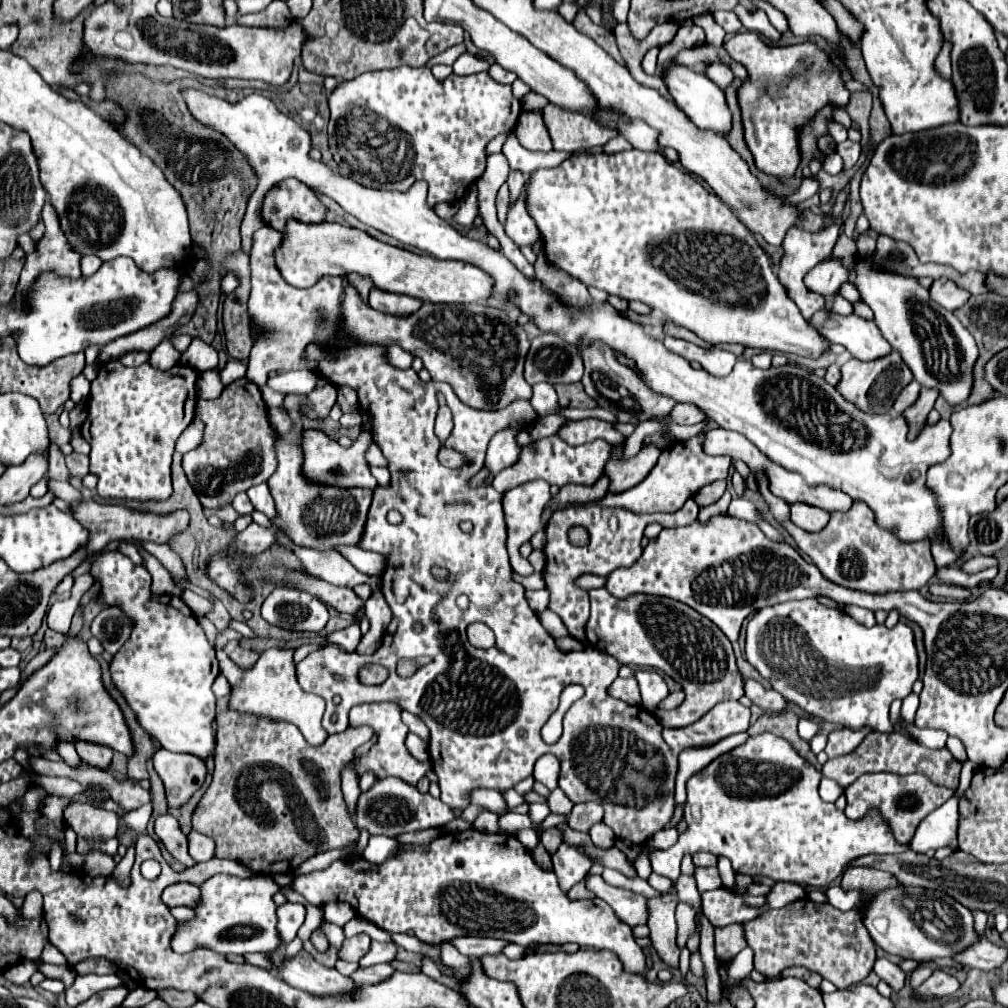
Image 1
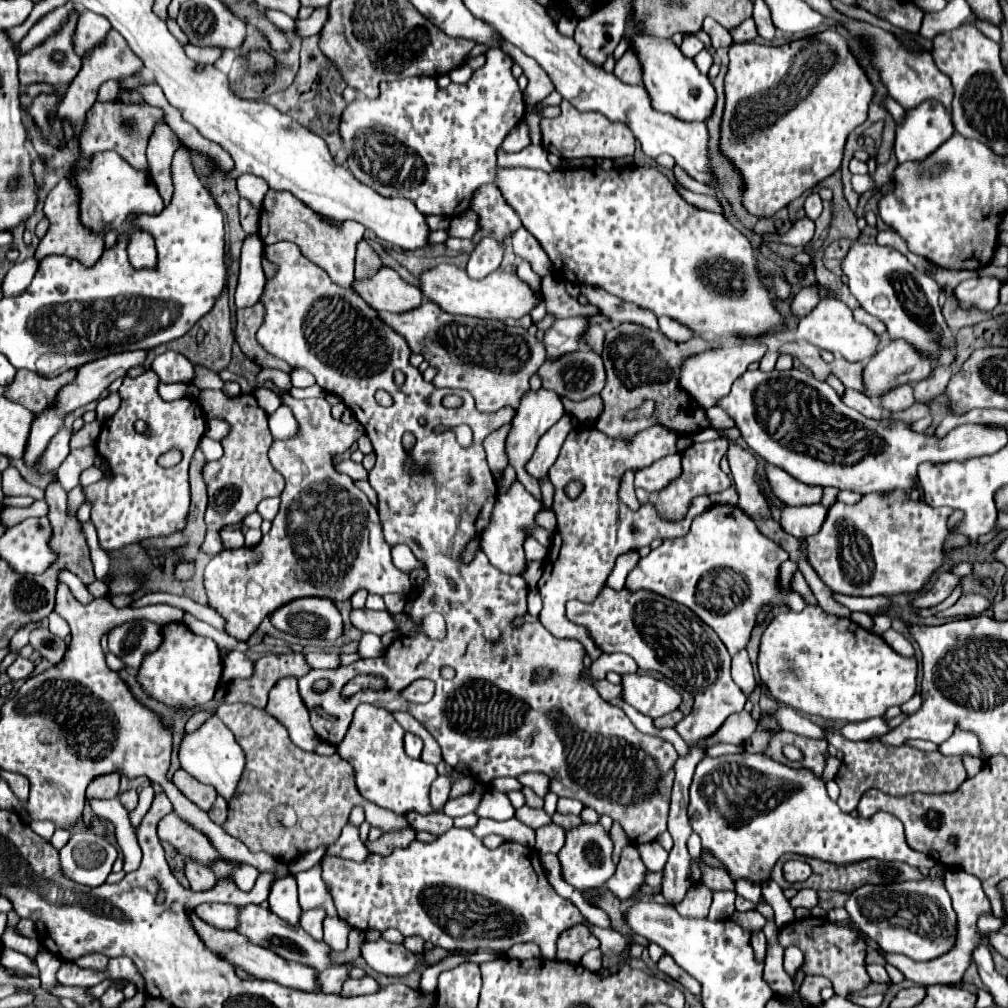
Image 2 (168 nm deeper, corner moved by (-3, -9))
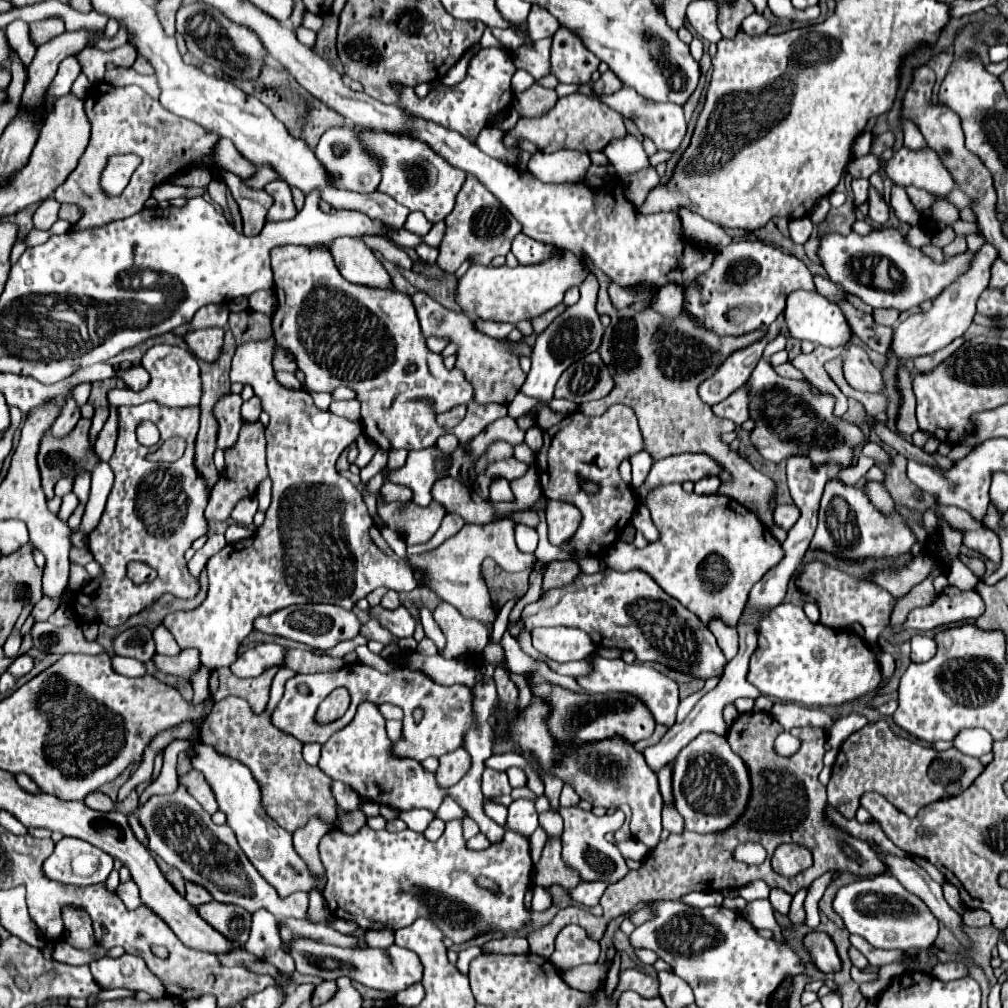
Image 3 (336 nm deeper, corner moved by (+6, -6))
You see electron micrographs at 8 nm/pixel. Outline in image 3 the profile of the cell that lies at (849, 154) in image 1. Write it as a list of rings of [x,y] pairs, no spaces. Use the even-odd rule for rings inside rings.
[[[865,155],[865,157],[857,157],[857,159],[851,159],[851,163],[849,163],[849,175],[853,177],[853,179],[857,179],[857,177],[869,177],[873,171],[877,171],[879,169],[879,161],[877,161],[877,157],[873,157],[873,155]]]

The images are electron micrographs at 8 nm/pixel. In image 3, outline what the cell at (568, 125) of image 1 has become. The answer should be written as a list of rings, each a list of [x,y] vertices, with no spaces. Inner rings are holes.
[[[573,93],[569,97],[563,97],[555,103],[555,107],[537,119],[519,119],[517,125],[509,131],[513,137],[525,137],[527,141],[535,143],[539,149],[545,153],[555,153],[559,149],[575,149],[581,153],[591,153],[591,151],[603,151],[613,139],[623,139],[627,135],[623,117],[603,105],[597,99],[591,99],[581,93]]]

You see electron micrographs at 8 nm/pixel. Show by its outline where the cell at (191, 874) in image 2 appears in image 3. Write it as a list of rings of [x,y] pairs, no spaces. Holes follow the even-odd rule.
[[[185,883],[185,887],[187,887],[185,897],[187,897],[187,901],[189,901],[193,907],[199,907],[199,905],[209,903],[209,901],[213,899],[211,893],[209,893],[205,887],[199,887],[199,883]]]

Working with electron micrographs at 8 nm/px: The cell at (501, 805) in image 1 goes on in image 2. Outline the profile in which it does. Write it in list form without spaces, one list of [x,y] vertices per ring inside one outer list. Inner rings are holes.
[[[464,794],[460,798],[454,798],[454,800],[448,800],[442,808],[442,812],[450,818],[456,818],[456,816],[466,816],[470,812],[476,810],[476,806],[480,804],[480,794]]]

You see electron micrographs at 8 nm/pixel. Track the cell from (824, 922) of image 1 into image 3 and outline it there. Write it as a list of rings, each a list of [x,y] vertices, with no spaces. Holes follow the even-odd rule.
[[[811,931],[803,937],[803,945],[809,949],[809,953],[813,955],[817,967],[823,973],[837,973],[841,971],[841,959],[837,953],[837,947],[833,943],[833,939],[825,933],[825,931]]]

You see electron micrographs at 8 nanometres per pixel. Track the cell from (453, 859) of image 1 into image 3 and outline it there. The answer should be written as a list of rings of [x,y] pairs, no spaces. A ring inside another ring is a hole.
[[[459,819],[445,825],[443,835],[433,843],[425,835],[405,829],[401,833],[373,831],[367,825],[355,833],[347,835],[343,831],[333,831],[325,835],[319,843],[321,861],[327,869],[327,883],[323,897],[333,917],[343,917],[355,921],[363,929],[389,929],[397,931],[409,927],[415,919],[431,919],[447,939],[455,945],[463,945],[473,937],[487,933],[517,933],[531,925],[531,909],[525,907],[525,893],[531,887],[531,857],[529,857],[529,839],[505,831],[503,843],[491,845],[483,851],[473,851],[465,845]],[[479,877],[487,877],[495,883],[497,889],[487,889],[477,883]]]

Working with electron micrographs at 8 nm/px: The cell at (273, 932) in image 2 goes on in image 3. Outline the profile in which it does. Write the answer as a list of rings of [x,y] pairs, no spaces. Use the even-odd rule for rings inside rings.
[[[291,939],[291,943],[287,943],[289,947],[289,955],[295,961],[295,967],[299,973],[303,975],[317,975],[321,979],[337,979],[341,975],[359,981],[367,987],[373,989],[383,989],[383,991],[403,991],[405,987],[409,987],[415,981],[421,981],[423,977],[423,967],[419,957],[409,951],[403,949],[399,945],[391,945],[387,949],[343,949],[343,947],[335,947],[335,945],[325,945],[325,943],[315,943],[313,939]]]

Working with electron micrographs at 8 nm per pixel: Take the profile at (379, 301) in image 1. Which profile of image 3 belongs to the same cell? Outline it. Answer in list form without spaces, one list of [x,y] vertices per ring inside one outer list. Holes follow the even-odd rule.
[[[339,237],[331,243],[331,253],[339,273],[349,283],[375,289],[393,289],[387,269],[361,239]]]

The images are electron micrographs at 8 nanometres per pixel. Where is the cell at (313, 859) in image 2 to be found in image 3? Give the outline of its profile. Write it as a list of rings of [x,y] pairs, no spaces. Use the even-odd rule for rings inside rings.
[[[333,781],[333,797],[337,799],[339,807],[349,813],[349,811],[355,811],[359,809],[359,795],[355,795],[349,787],[345,787],[341,781]]]

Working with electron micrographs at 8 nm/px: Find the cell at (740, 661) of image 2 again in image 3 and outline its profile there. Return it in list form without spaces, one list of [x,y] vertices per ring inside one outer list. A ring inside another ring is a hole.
[[[711,621],[709,629],[713,631],[713,635],[717,637],[717,643],[725,655],[725,659],[733,659],[735,651],[737,651],[737,629],[723,625],[721,621]]]

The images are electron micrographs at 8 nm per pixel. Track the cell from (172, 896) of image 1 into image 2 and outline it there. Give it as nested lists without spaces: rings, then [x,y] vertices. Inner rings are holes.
[[[200,904],[194,908],[200,918],[212,926],[220,926],[226,930],[236,930],[238,928],[238,916],[242,906],[234,904]]]

